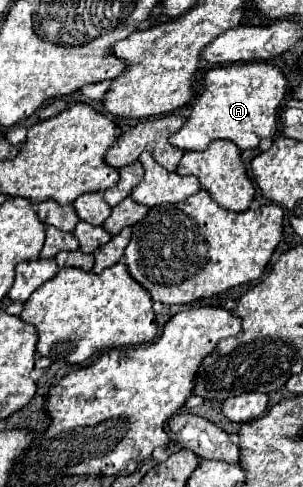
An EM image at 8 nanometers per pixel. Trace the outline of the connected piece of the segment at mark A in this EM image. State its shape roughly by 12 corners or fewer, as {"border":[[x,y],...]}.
{"border":[[269,63],[213,67],[169,143],[241,151],[277,133],[283,73]]}

